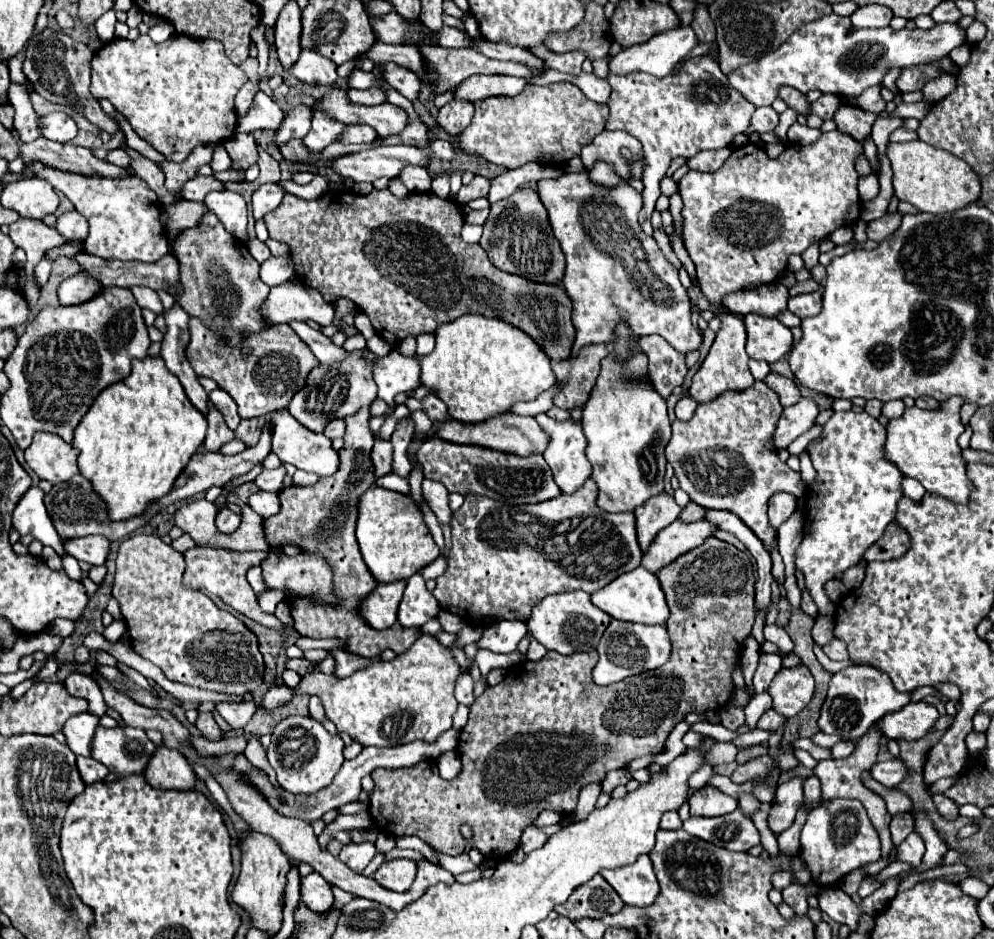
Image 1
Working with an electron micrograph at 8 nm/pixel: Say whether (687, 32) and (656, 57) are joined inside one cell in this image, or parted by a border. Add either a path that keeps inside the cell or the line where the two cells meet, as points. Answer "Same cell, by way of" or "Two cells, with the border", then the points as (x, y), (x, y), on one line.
Same cell, by way of (674, 40)

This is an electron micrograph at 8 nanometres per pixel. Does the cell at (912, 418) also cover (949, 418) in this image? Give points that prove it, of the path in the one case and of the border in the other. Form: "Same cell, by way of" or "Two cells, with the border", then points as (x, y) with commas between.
Same cell, by way of (928, 432)

